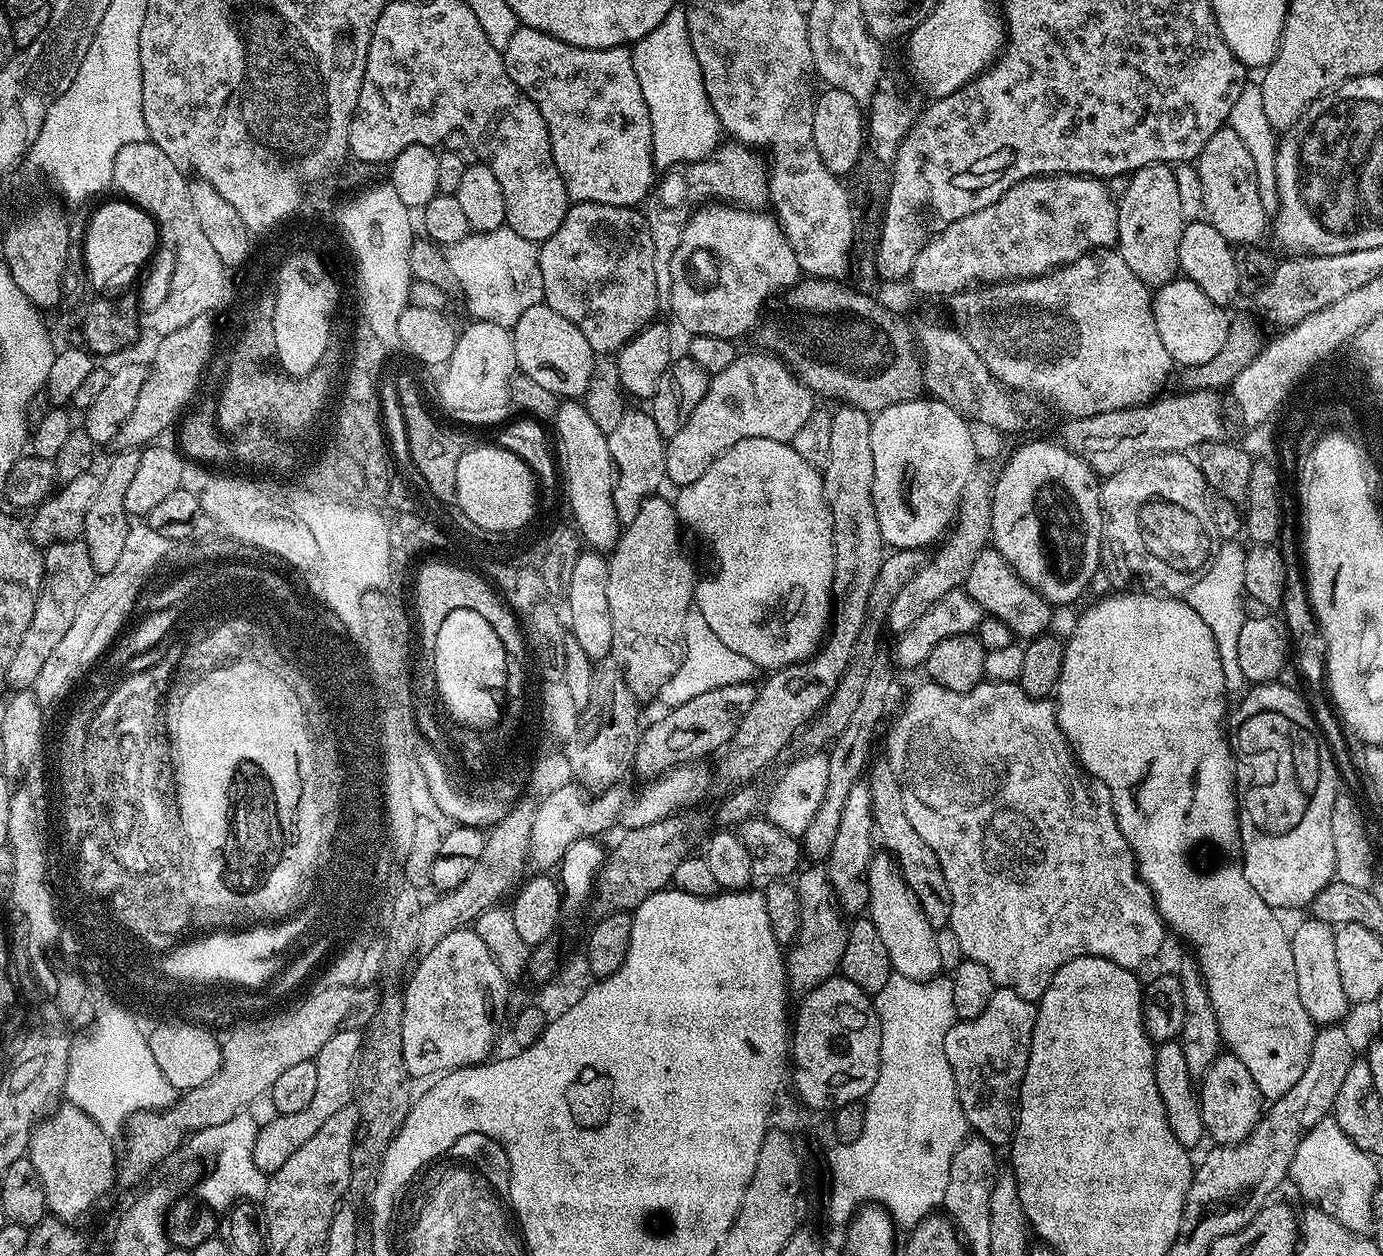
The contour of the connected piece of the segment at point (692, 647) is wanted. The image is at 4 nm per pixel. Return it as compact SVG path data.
M695 610L689 611L686 618L686 630L684 631L684 661L682 666L662 686L658 697L659 703L664 703L665 709L677 708L682 706L682 702L690 702L690 698L698 698L698 694L706 694L706 690L714 690L718 686L734 686L735 684L747 684L755 681L758 669L750 658L742 658L735 650L730 650L730 646L725 646L706 626L706 618Z

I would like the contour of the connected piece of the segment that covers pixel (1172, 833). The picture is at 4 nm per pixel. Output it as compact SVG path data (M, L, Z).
M1120 592L1117 596L1108 596L1105 600L1097 602L1093 608L1088 608L1080 616L1080 621L1076 624L1076 629L1072 632L1072 637L1067 637L1064 645L1064 657L1062 658L1062 668L1058 674L1058 682L1054 693L1054 703L1056 706L1056 717L1058 718L1058 726L1062 730L1062 734L1068 739L1068 746L1072 750L1075 763L1079 764L1081 769L1093 781L1101 780L1108 787L1110 803L1112 806L1112 814L1116 818L1116 824L1120 828L1120 833L1126 838L1128 847L1132 849L1132 855L1136 857L1136 871L1140 873L1142 879L1146 882L1146 886L1152 891L1152 897L1156 899L1156 909L1160 911L1160 918L1164 921L1169 929L1172 928L1186 940L1190 947L1193 948L1195 959L1200 966L1200 972L1204 975L1206 986L1210 990L1210 1002L1214 1002L1214 1014L1218 1018L1218 1026L1220 1027L1220 1039L1226 1045L1227 1051L1237 1056L1242 1062L1242 1066L1246 1066L1246 1070L1254 1078L1254 1082L1258 1086L1260 1095L1265 1098L1275 1098L1286 1094L1286 1090L1290 1090L1290 1086L1294 1086L1294 1082L1298 1082L1298 1078L1302 1078L1302 1074L1308 1065L1310 1058L1310 1050L1312 1043L1316 1037L1317 1025L1312 1023L1310 1014L1306 1014L1305 1007L1302 1006L1302 998L1298 998L1298 974L1294 974L1294 954L1292 953L1292 942L1289 933L1284 932L1284 928L1280 925L1277 913L1266 902L1262 902L1262 898L1258 898L1258 893L1254 891L1254 886L1250 886L1250 882L1246 882L1246 874L1244 873L1244 865L1241 860L1240 850L1240 813L1238 811L1238 781L1236 779L1236 769L1234 767L1234 753L1230 747L1229 737L1224 737L1224 732L1220 727L1223 726L1224 720L1226 724L1226 712L1224 716L1224 700L1226 695L1224 686L1224 671L1222 670L1222 658L1218 654L1218 642L1214 642L1214 634L1210 630L1210 626L1206 626L1206 622L1202 622L1202 618L1198 618L1198 612L1188 605L1187 599L1177 598L1167 594L1148 594L1146 596L1142 592Z

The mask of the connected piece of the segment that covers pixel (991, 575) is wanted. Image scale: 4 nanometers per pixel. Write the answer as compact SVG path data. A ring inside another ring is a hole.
M986 547L982 550L982 554L978 554L978 558L974 558L974 566L970 566L970 574L963 589L984 614L1002 618L1002 622L1010 626L1013 637L1021 641L1033 640L1036 636L1045 635L1051 629L1048 627L1052 624L1053 605L1014 572L1010 562L1006 562L1006 558L1002 558L1002 554L996 548Z

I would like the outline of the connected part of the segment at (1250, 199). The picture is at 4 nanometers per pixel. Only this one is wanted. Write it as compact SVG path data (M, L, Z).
M1225 126L1214 134L1210 134L1206 146L1202 146L1194 167L1198 178L1201 179L1203 215L1208 223L1214 226L1214 230L1218 230L1218 234L1222 234L1222 238L1226 238L1228 243L1233 246L1239 246L1239 244L1252 246L1255 245L1252 244L1255 240L1262 239L1264 231L1267 228L1269 231L1270 228L1270 213L1262 208L1262 194L1258 194L1260 177L1256 174L1254 158L1250 158L1250 150L1246 150L1242 138L1238 138L1238 134L1234 134L1231 126Z

